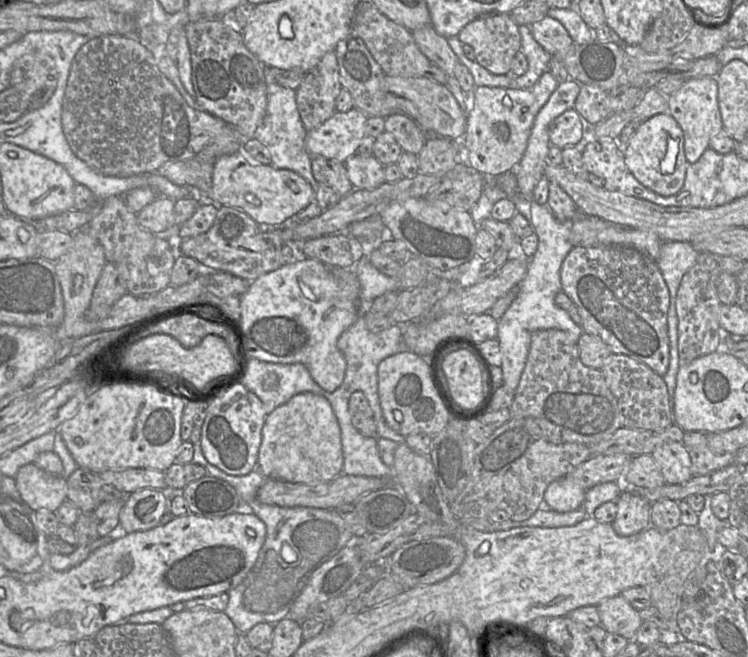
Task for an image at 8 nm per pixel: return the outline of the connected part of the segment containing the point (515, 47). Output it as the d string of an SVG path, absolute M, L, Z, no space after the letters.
M511 14L480 15L465 25L457 35L461 43L470 45L474 50L475 61L493 74L508 74L516 53L521 50L521 37L518 24L514 22Z

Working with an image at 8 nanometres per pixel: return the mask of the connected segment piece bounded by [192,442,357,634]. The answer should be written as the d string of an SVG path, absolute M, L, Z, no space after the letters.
M200 442L193 446L192 463L203 466L207 470L207 475L224 480L233 486L241 500L252 508L252 513L261 519L266 526L266 538L258 557L243 581L228 591L229 601L224 612L232 620L240 634L246 634L258 623L269 623L274 627L277 622L287 616L312 572L336 555L349 542L353 542L357 538L354 538L349 526L334 509L309 507L287 508L260 502L257 498L257 492L267 478L258 469L254 469L243 476L227 474L206 460Z

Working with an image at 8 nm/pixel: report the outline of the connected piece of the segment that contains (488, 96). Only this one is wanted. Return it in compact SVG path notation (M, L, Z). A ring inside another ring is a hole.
M545 71L538 81L527 89L480 86L474 89L474 106L467 114L465 147L470 165L484 176L496 176L514 170L527 147L534 120L540 109L556 89L558 82ZM505 122L510 130L507 139L496 133L496 126Z

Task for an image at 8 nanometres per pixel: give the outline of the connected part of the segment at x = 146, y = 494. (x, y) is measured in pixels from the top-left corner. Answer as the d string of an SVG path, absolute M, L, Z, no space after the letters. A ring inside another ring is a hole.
M143 488L126 496L119 523L127 533L145 531L159 525L166 513L162 490Z

